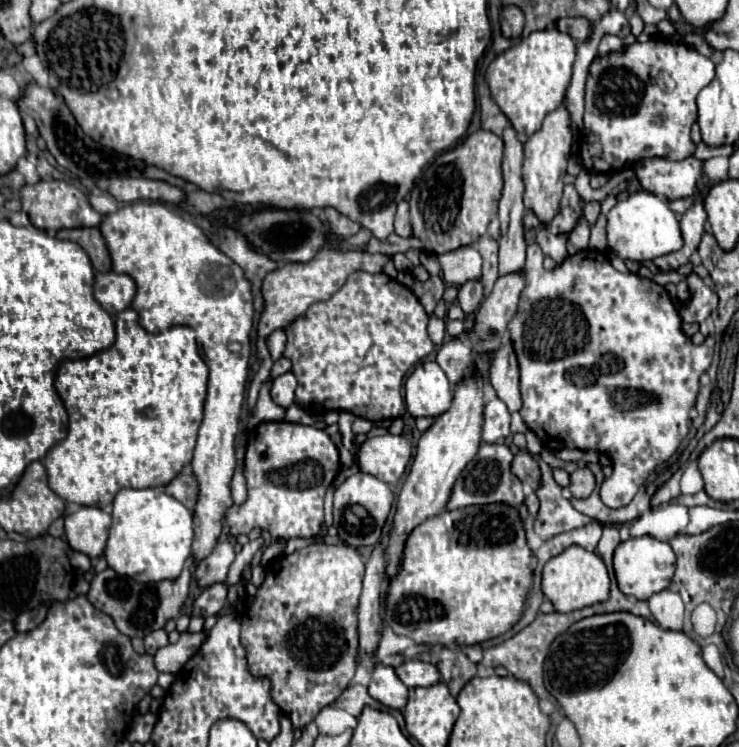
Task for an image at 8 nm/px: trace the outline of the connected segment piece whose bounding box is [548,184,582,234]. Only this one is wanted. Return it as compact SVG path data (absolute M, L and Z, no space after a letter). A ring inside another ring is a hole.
M574 184L564 186L564 196L560 202L560 210L556 214L556 218L548 224L548 230L552 234L570 234L578 220L582 216L582 204L580 204L580 196L574 188Z

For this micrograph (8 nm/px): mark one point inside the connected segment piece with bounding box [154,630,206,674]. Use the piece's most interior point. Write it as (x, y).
(171, 658)

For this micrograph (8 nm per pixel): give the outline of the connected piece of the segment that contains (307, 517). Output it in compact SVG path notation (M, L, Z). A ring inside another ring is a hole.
M286 420L258 424L248 438L244 458L248 500L228 510L226 522L230 534L250 534L250 530L258 526L266 530L272 540L316 538L324 524L326 490L338 472L338 448L324 430Z

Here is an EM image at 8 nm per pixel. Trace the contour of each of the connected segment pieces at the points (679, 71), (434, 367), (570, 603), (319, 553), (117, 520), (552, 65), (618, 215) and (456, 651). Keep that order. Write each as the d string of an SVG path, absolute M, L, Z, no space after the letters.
M648 40L648 42L634 42L634 44L626 44L616 52L608 52L606 56L596 56L590 64L588 70L588 78L586 78L586 112L584 112L584 130L582 130L582 144L580 144L580 158L582 158L582 166L588 172L600 172L600 174L610 174L616 170L622 170L628 164L634 164L638 160L644 158L668 158L668 160L684 160L688 156L694 154L694 142L690 138L690 128L696 122L696 96L698 92L708 86L708 82L714 78L714 62L702 54L698 54L696 50L688 48L686 44L672 44L672 42L664 42L664 40Z
M424 362L414 368L404 388L408 388L406 410L418 416L440 416L452 404L452 388L444 370L436 362Z
M570 546L544 566L542 592L554 604L556 612L572 612L596 602L604 602L610 596L610 576L606 564L596 552L588 552L580 546Z
M310 544L310 546L302 548L302 550L298 550L298 552L290 554L290 556L284 556L284 558L274 562L272 572L266 572L264 584L262 584L262 588L258 588L254 604L248 608L248 618L242 618L242 644L248 650L248 668L250 668L250 672L254 676L270 678L270 682L272 682L272 698L282 708L282 712L290 716L294 730L302 730L306 724L310 724L314 720L314 716L324 706L334 704L334 700L346 690L350 678L354 676L356 658L358 658L358 626L356 626L354 610L358 606L358 598L360 598L360 592L362 592L362 578L364 578L364 562L362 562L362 558L360 558L356 548L346 546L346 544L338 544L338 546Z
M122 488L114 498L112 510L112 528L108 536L108 544L104 556L108 566L116 570L120 576L136 578L136 582L160 582L160 580L176 580L184 568L186 558L190 556L192 544L192 512L172 498L166 492L156 492L154 488Z
M556 28L532 32L520 44L508 48L492 60L486 72L486 82L490 86L492 98L500 110L508 116L518 134L532 136L540 126L546 114L562 106L566 90L572 78L572 64L576 56L576 44L568 34L558 32Z
M646 190L630 194L626 200L620 200L608 214L608 246L624 260L654 260L682 248L684 240L680 234L678 218L670 210L668 200Z
M434 648L430 652L422 652L420 658L438 666L442 672L442 682L450 688L452 696L458 696L464 684L474 678L478 670L478 666L470 662L460 648Z

